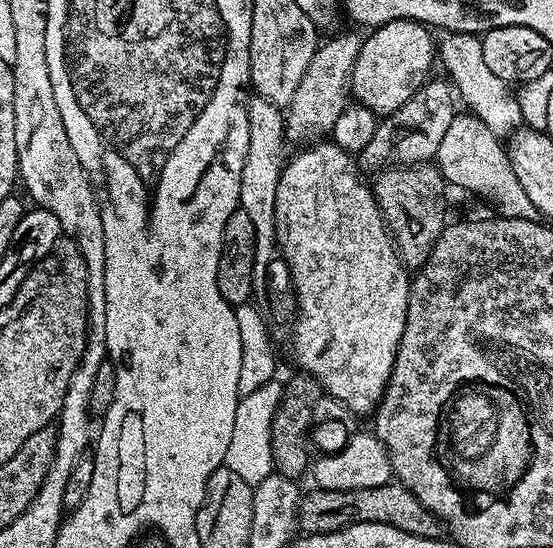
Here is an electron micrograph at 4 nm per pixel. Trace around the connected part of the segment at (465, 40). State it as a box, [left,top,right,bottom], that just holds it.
[437,31,523,137]

